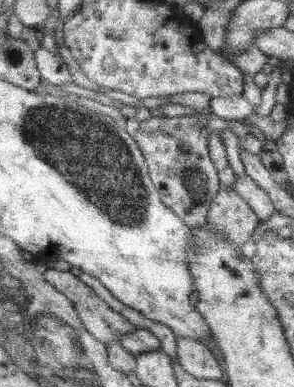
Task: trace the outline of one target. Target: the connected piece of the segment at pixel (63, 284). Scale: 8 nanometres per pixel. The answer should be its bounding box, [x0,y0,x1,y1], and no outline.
[44,269,138,344]

